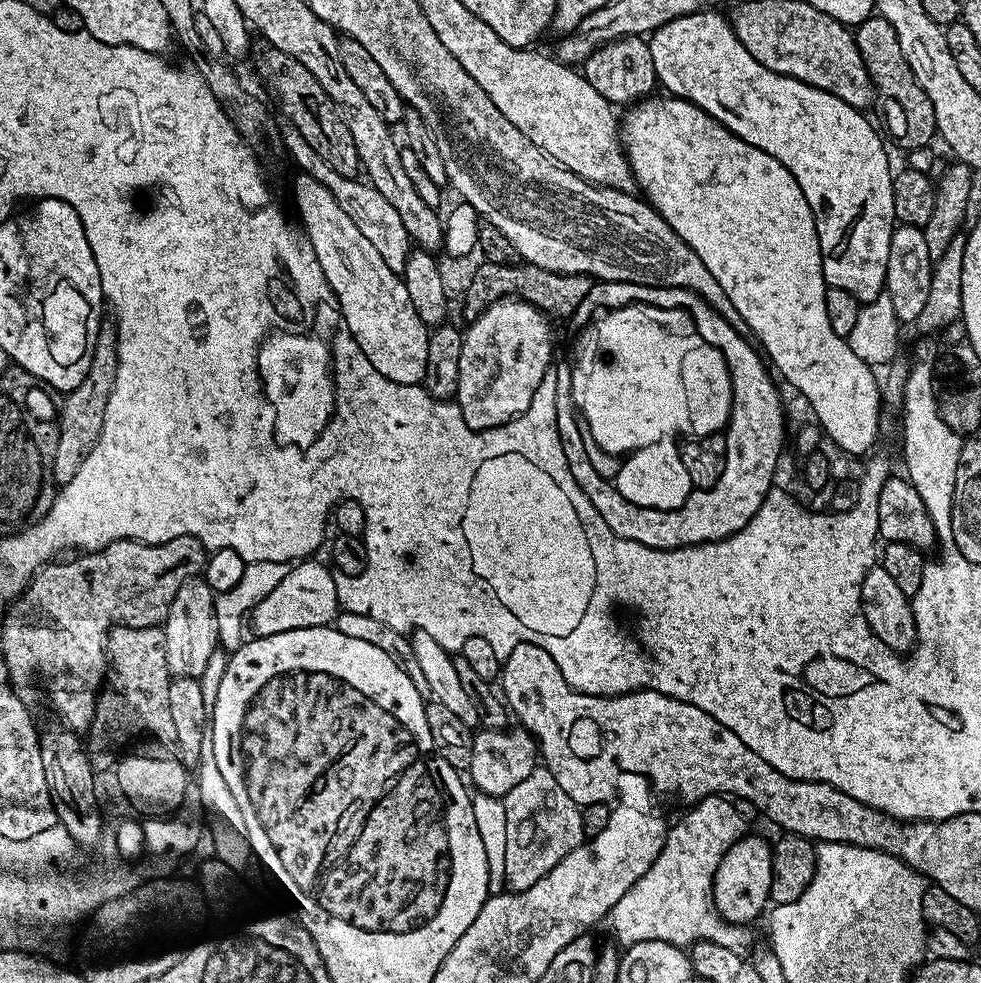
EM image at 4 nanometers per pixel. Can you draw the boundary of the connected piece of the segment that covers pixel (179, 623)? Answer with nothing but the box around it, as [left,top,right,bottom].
[162,578,218,678]

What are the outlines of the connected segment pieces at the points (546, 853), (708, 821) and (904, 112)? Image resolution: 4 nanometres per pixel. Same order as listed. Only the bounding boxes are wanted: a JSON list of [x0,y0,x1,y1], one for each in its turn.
[[503,766,585,892],[610,794,758,957],[854,14,937,150]]

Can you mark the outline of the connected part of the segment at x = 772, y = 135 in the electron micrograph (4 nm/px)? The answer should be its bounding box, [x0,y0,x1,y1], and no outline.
[648,10,897,305]

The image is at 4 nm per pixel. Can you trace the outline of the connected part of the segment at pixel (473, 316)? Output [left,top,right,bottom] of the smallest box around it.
[462,261,596,323]

